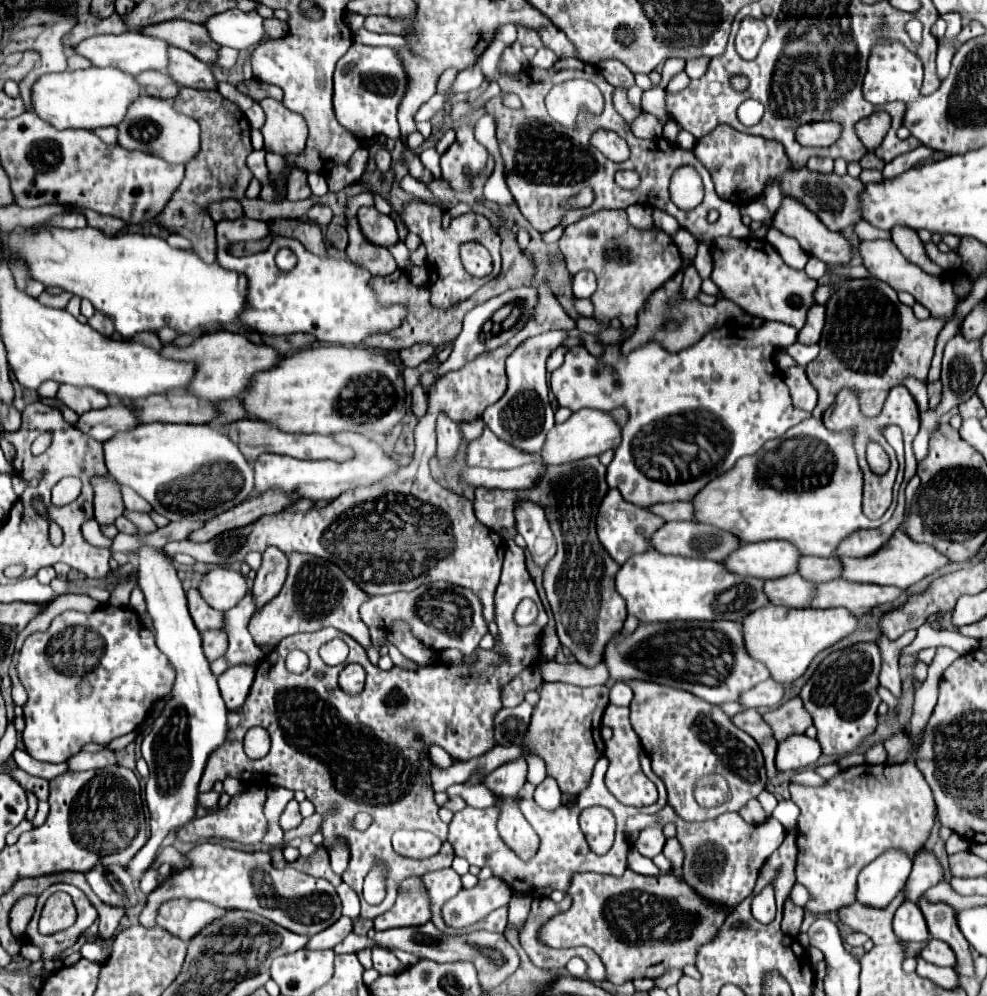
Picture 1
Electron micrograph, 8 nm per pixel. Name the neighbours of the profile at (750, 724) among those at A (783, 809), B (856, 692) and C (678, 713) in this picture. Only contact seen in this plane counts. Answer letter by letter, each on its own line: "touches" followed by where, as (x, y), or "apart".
A: apart
B: apart
C: touches (756, 743)

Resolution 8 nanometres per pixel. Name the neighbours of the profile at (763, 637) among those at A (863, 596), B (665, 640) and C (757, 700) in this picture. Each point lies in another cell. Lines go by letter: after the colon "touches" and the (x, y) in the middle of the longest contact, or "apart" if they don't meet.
A: touches (836, 607)
B: touches (750, 654)
C: touches (779, 681)

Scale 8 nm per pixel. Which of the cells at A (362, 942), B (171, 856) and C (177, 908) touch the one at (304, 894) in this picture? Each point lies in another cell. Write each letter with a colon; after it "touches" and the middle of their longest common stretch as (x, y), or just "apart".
A: apart
B: touches (185, 862)
C: touches (187, 899)

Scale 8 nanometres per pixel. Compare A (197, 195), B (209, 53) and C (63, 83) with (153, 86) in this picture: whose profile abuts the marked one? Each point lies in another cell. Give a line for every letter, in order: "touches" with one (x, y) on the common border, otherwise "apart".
A: touches (178, 94)
B: apart
C: touches (140, 85)

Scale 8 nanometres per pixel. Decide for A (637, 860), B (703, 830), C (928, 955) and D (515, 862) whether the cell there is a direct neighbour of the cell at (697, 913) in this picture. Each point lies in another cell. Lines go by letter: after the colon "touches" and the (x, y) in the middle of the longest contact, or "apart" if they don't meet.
A: touches (642, 873)
B: touches (704, 895)
C: apart
D: touches (593, 872)

